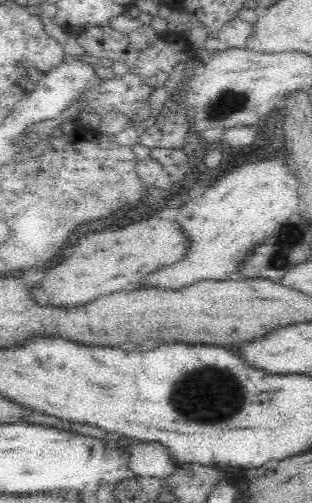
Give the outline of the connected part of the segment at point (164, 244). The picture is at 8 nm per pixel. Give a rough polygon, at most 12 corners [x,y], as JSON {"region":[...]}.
{"region":[[174,220],[92,232],[48,270],[38,304],[80,306],[182,260]]}

